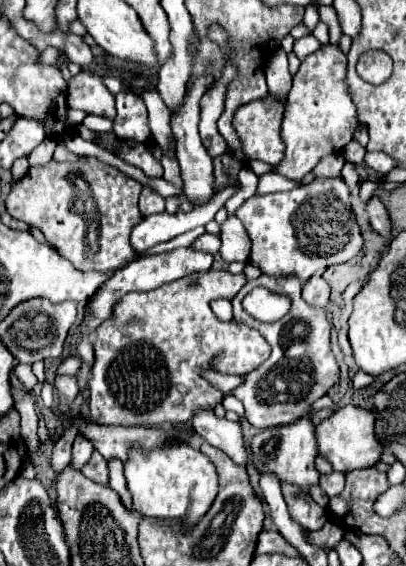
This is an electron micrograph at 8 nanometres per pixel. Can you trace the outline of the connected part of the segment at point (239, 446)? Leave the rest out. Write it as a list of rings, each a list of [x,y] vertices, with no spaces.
[[[199,410],[193,416],[191,424],[193,424],[195,432],[201,438],[205,438],[205,442],[209,442],[211,446],[229,454],[229,458],[233,458],[233,462],[237,462],[239,466],[249,464],[249,448],[243,440],[239,422],[229,422],[225,418],[221,420],[211,410]]]

